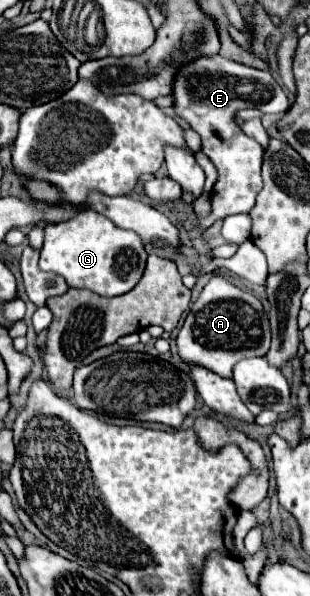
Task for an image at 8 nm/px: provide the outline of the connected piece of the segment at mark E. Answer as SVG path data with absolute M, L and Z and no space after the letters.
M197 57L181 65L173 81L173 109L185 119L193 131L201 135L203 153L217 167L217 183L211 193L211 215L199 219L201 229L211 227L217 219L225 219L235 213L249 213L255 205L255 197L263 187L261 179L261 161L265 147L257 145L247 137L241 127L235 123L235 113L241 109L261 109L263 113L287 113L291 103L283 93L281 85L273 79L271 73L259 71L229 59L217 57Z

